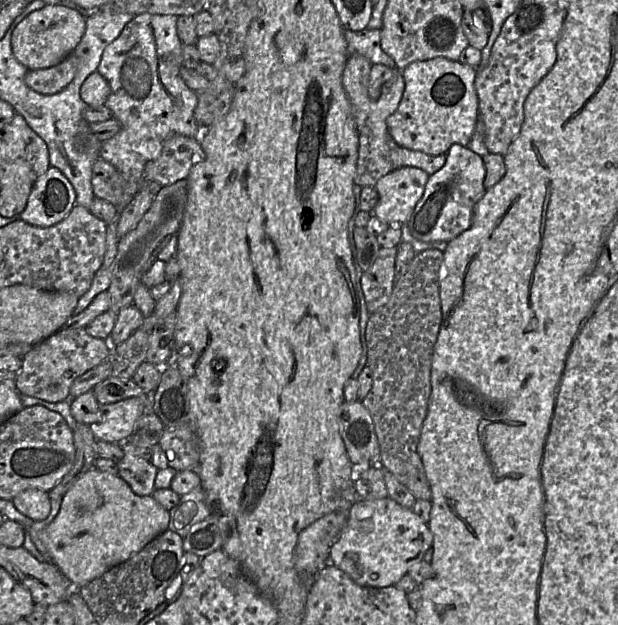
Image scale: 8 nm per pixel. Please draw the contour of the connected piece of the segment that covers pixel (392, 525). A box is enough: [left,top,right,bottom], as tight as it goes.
[330,497,433,587]

